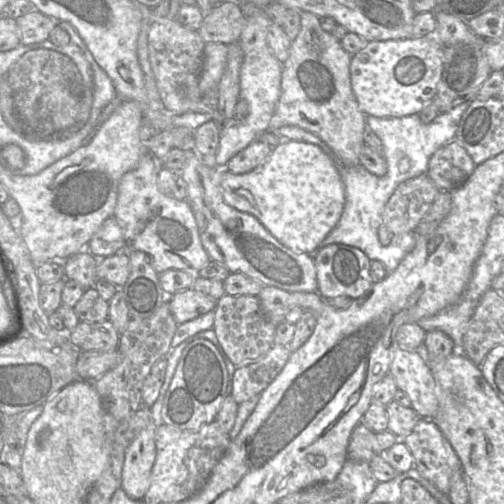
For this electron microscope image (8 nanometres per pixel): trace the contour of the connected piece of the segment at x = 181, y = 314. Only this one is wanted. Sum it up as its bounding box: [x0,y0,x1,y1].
[168,288,217,324]

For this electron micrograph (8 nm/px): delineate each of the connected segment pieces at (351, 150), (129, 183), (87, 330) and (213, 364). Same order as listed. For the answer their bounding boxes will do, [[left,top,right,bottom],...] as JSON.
[[267,11,366,166],[113,151,210,274],[69,319,120,351],[161,339,231,431]]

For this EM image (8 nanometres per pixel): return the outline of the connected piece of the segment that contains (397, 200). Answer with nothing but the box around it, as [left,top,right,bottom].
[378,173,439,246]

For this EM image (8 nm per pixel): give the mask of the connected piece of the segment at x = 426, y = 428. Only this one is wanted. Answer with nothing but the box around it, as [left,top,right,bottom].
[403,419,461,494]

